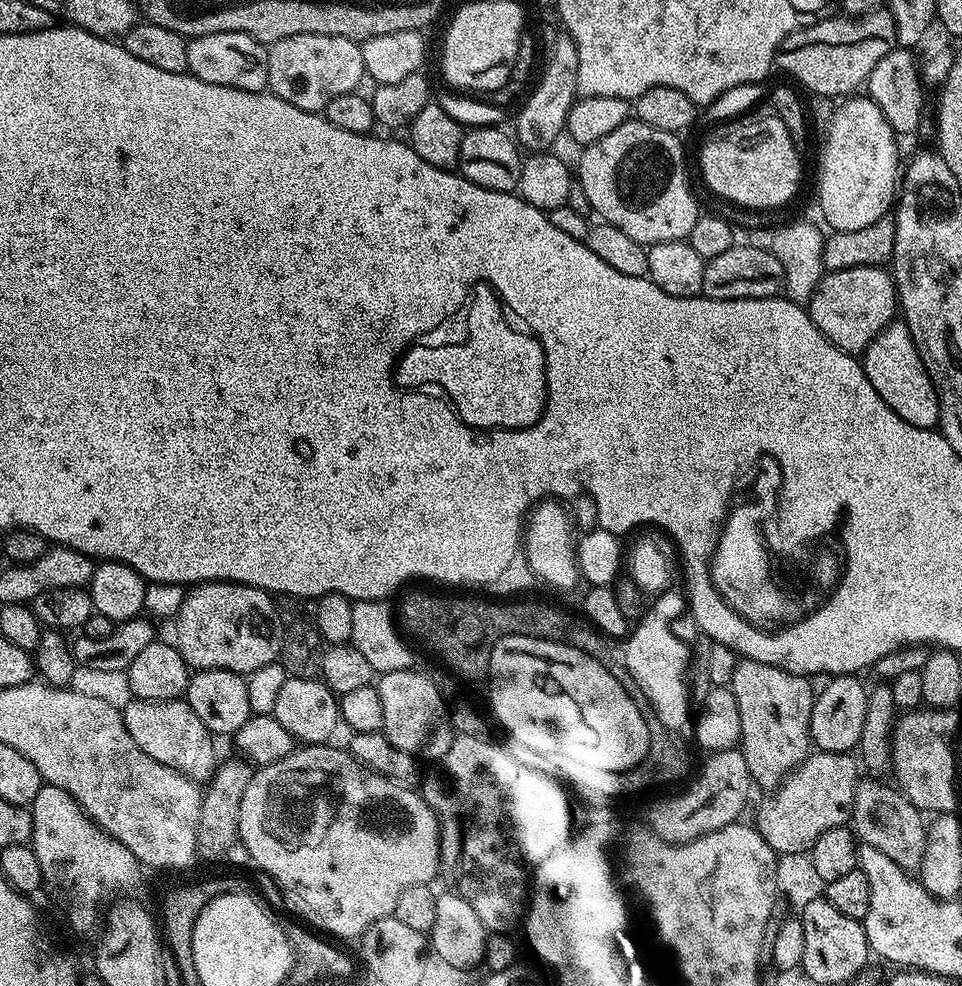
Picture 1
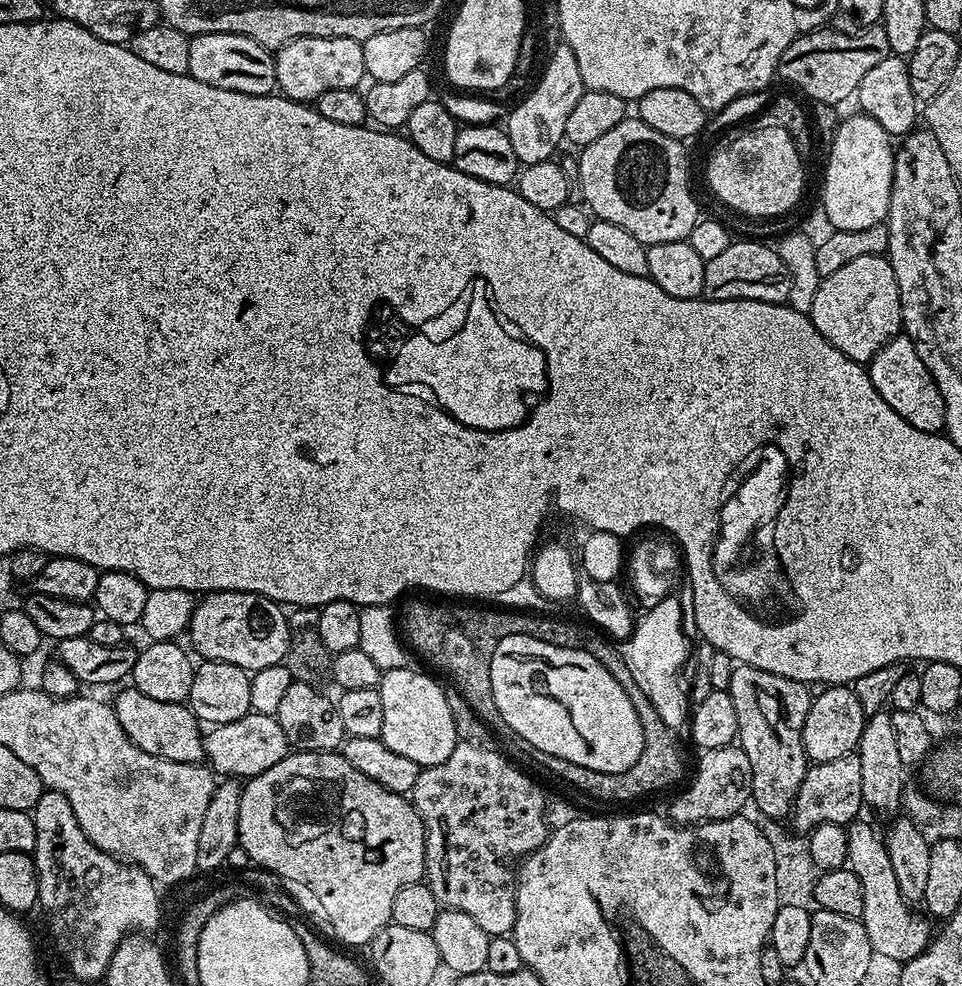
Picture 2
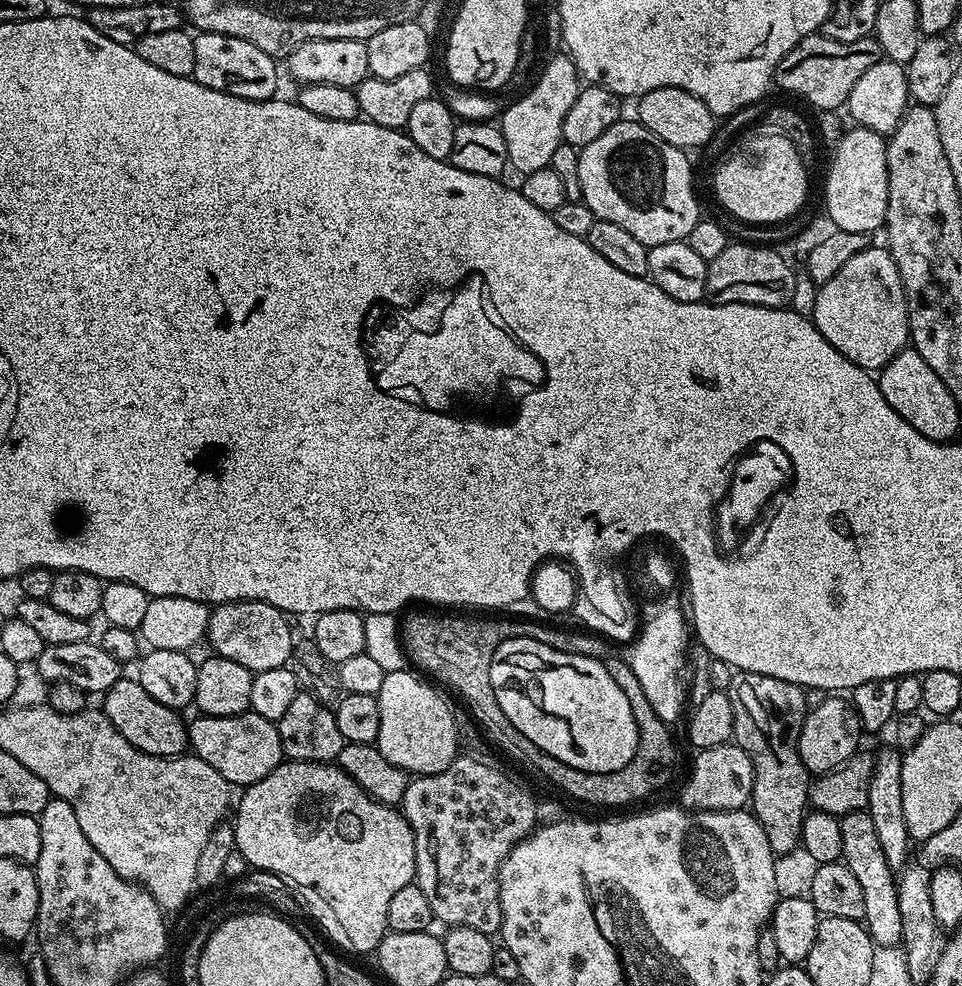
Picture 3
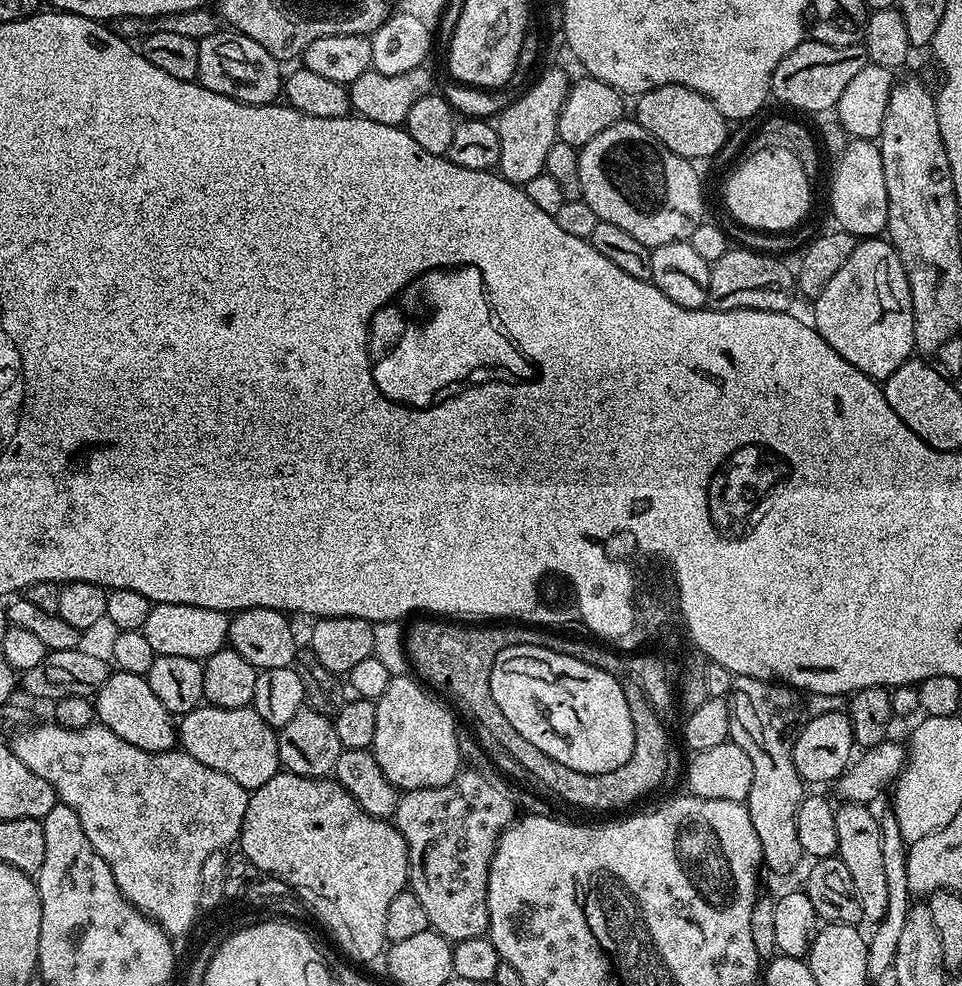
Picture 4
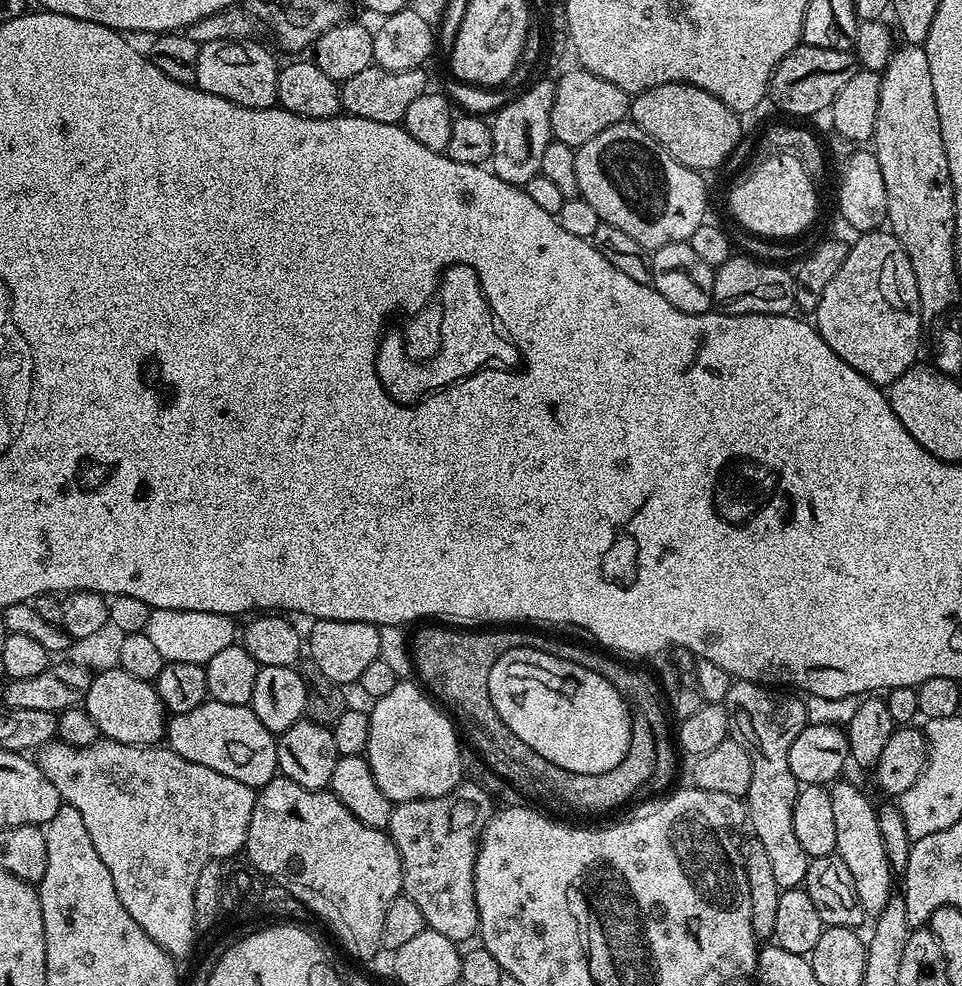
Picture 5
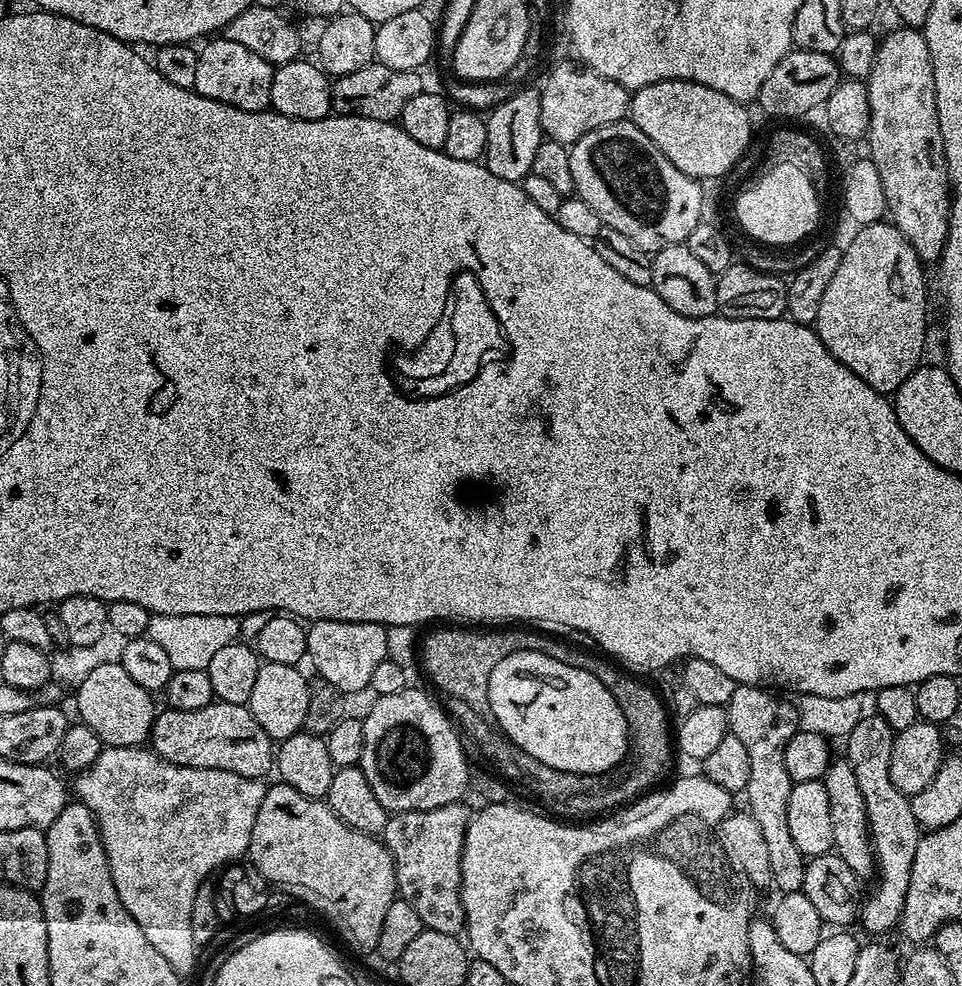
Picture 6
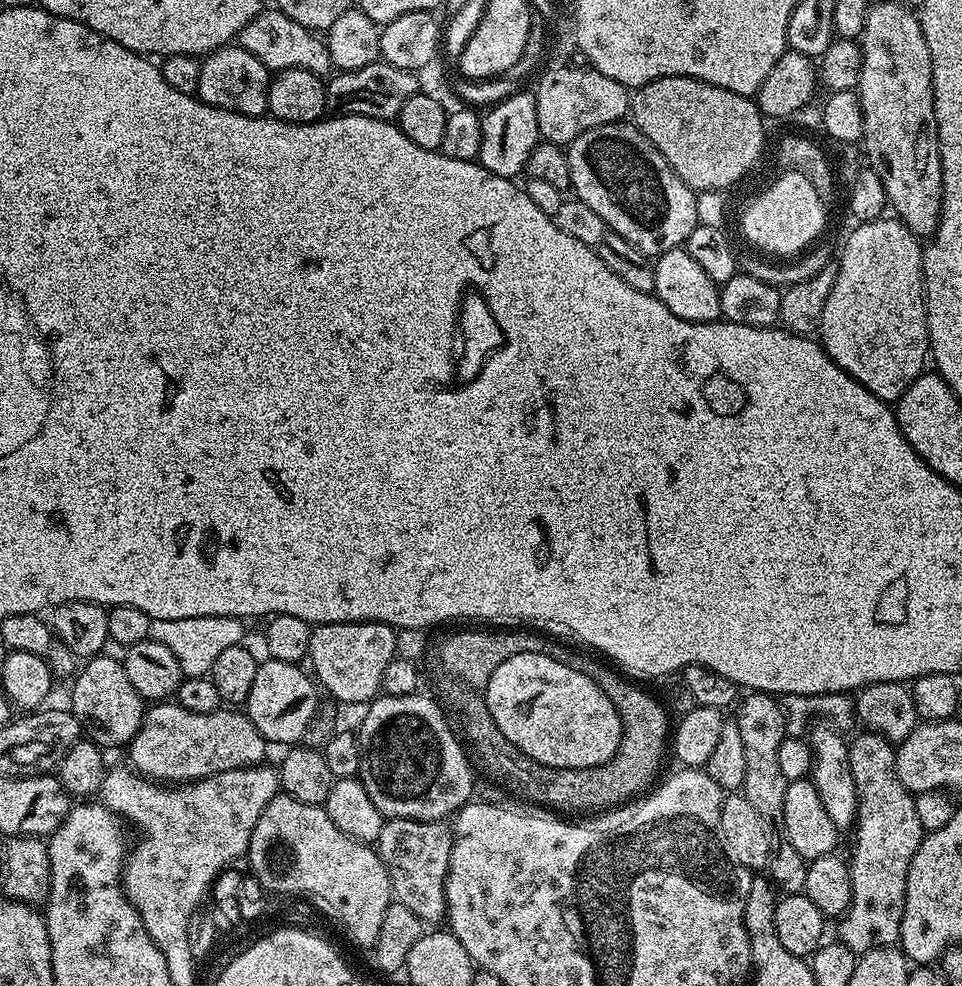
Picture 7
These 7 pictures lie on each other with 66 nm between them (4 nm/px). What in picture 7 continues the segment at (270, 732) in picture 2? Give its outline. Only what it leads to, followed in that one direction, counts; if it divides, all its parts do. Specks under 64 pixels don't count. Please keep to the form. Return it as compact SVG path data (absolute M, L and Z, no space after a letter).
M156 702L145 711L142 726L127 745L126 753L127 763L141 776L175 786L226 770L259 765L263 761L260 759L264 756L264 747L264 736L243 711L194 714L175 702Z

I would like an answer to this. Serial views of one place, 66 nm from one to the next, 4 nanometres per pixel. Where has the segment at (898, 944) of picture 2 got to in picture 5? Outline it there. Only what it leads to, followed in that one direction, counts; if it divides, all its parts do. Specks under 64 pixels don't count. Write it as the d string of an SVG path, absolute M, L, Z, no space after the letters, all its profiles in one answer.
M837 779L830 788L830 803L834 814L834 834L836 835L835 855L840 856L842 862L846 862L846 866L854 878L854 886L858 889L858 902L862 902L864 911L869 917L875 918L886 906L890 895L890 888L888 888L890 865L886 846L882 842L882 830L878 826L878 808L877 805L874 806L868 801L867 794L858 785L851 784L850 781L844 779Z

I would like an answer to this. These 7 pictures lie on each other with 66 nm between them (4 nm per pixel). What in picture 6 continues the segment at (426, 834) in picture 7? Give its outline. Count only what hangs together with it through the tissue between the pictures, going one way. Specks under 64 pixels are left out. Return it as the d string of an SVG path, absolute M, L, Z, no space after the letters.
M467 803L438 806L434 810L414 810L389 815L382 833L384 845L392 856L399 899L410 902L422 918L425 929L456 936L465 931L464 907L460 897L462 854L468 833Z

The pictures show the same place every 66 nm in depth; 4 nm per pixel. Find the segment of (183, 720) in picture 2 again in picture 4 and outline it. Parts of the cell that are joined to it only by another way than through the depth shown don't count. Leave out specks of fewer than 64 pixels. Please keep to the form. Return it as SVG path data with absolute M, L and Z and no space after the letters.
M119 670L113 671L94 692L94 716L105 724L122 742L138 746L138 750L147 752L171 752L178 744L178 724L172 713L158 702L154 690L150 690L147 679L138 674Z

